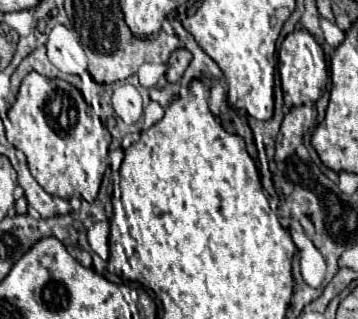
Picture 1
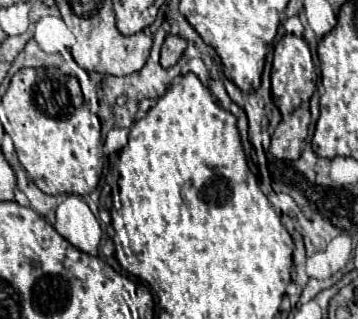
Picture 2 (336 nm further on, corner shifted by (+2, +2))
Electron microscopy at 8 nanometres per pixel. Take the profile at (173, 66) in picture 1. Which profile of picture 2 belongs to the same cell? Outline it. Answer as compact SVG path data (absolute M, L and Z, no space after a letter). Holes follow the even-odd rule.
M167 36L163 46L161 46L161 66L163 68L171 68L179 62L179 58L183 56L187 48L187 42L181 36Z

